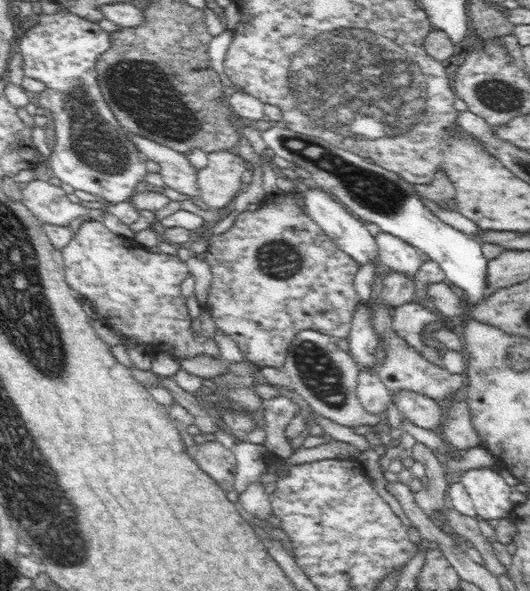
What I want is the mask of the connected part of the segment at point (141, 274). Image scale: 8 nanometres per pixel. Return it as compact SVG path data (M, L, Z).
M85 221L60 252L69 287L76 295L86 298L97 316L118 334L144 346L149 353L162 348L178 360L198 354L220 358L220 347L215 340L192 332L187 298L180 291L189 269L180 255L152 254L136 248L128 238L112 233L96 221Z

